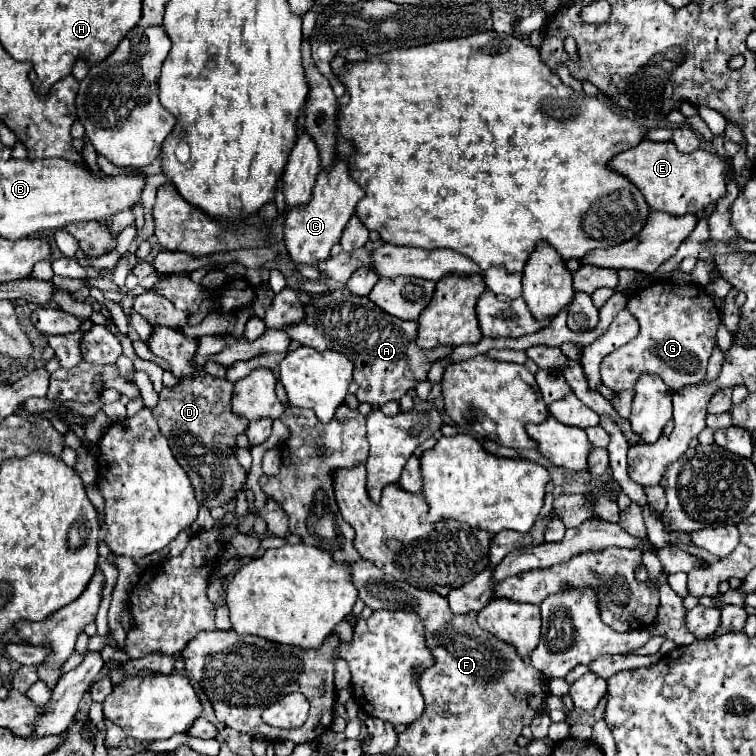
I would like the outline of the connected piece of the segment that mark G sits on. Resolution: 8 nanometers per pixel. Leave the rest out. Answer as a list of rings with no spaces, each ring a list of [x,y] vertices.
[[[655,281],[653,285],[647,285],[639,289],[639,293],[631,295],[625,309],[637,319],[639,335],[631,343],[625,343],[617,351],[603,357],[603,385],[619,393],[623,389],[633,389],[641,373],[651,373],[659,375],[669,391],[677,391],[705,379],[707,361],[715,349],[721,315],[715,301],[703,287]]]

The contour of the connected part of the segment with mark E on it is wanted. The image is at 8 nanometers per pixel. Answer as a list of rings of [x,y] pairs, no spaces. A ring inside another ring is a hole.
[[[643,141],[637,147],[631,147],[619,155],[615,155],[611,159],[611,167],[615,171],[619,171],[621,175],[629,175],[629,179],[643,189],[643,195],[647,199],[647,203],[651,205],[653,211],[665,211],[669,215],[697,215],[703,213],[709,205],[715,205],[721,197],[727,195],[727,179],[733,173],[731,165],[727,163],[725,157],[717,155],[717,153],[709,153],[703,149],[697,149],[693,153],[681,153],[673,141],[667,143],[655,143],[655,141]]]

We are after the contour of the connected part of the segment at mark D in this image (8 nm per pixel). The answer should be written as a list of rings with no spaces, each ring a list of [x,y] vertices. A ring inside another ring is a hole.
[[[211,375],[179,379],[177,385],[161,389],[159,403],[151,409],[161,433],[169,439],[175,459],[187,471],[199,503],[209,509],[233,499],[247,477],[247,471],[235,459],[235,439],[247,431],[249,421],[233,415],[233,387],[231,381]]]

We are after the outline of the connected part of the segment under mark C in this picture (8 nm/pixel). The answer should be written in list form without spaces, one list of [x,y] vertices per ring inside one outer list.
[[[335,157],[327,171],[317,175],[313,195],[307,205],[297,205],[289,209],[285,221],[285,249],[295,263],[315,265],[319,259],[327,259],[331,247],[341,239],[341,233],[355,213],[355,205],[365,195],[363,187],[349,175],[349,165],[345,159]]]

